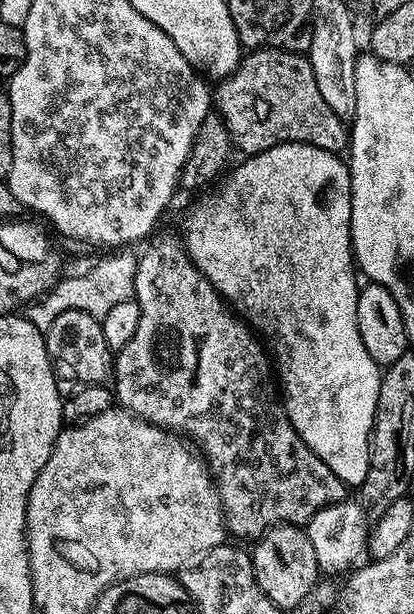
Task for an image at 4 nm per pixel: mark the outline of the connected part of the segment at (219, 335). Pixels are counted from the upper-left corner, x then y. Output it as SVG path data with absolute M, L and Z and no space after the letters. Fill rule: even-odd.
M181 247L179 249L156 248L153 252L146 253L144 257L142 255L139 257L136 266L136 295L134 298L140 307L138 330L134 330L134 338L130 338L130 342L126 342L126 346L118 349L114 356L114 376L116 372L115 399L118 401L121 409L131 412L133 416L140 417L147 424L153 424L156 428L162 428L165 432L175 434L185 441L193 440L200 447L201 453L199 452L199 455L202 457L203 463L206 465L206 471L214 485L216 499L220 503L220 511L224 519L224 527L231 535L233 532L236 536L259 538L268 529L277 527L277 525L303 525L311 520L318 509L324 508L328 504L341 503L340 486L343 481L335 476L334 471L328 472L330 467L324 468L325 462L322 462L312 452L310 446L296 433L294 426L288 421L283 403L279 400L272 404L272 399L278 396L278 392L274 387L274 372L270 367L270 360L266 355L265 345L256 336L248 340L248 336L253 332L253 329L228 304L220 308L221 304L226 302L224 297L203 276L200 269L192 263L191 257Z

